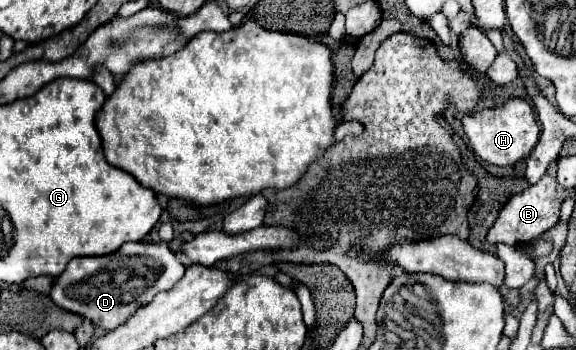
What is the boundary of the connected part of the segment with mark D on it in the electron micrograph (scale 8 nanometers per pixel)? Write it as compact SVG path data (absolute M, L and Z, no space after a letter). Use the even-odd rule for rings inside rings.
M124 243L110 255L74 257L56 279L50 297L58 307L90 319L108 333L124 325L140 307L146 307L156 293L172 289L184 271L186 267L164 243Z

